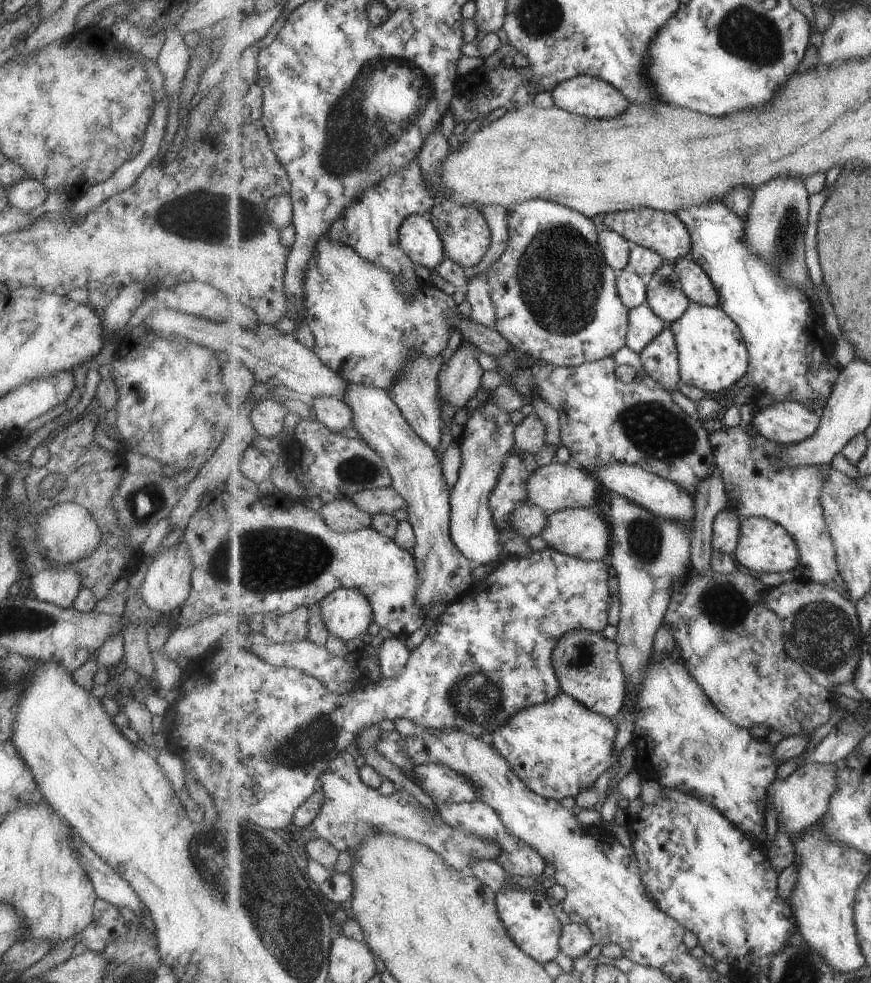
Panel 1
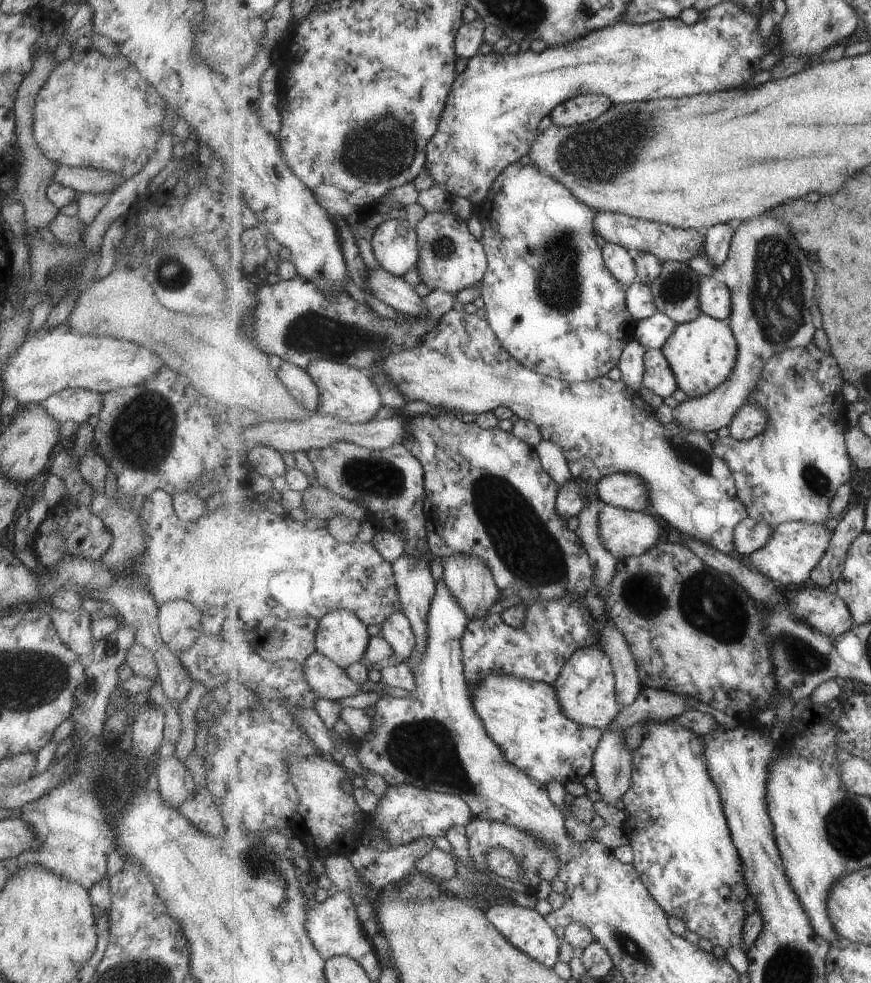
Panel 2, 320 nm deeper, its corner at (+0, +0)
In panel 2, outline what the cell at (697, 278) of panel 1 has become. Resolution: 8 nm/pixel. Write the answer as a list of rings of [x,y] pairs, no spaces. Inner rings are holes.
[[[704,275],[700,284],[702,312],[716,319],[729,319],[732,313],[732,292],[719,275]]]

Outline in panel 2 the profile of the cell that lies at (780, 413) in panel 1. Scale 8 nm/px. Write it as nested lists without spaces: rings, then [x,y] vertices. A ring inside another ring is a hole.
[[[745,403],[728,426],[729,436],[740,441],[751,440],[768,425],[768,411],[753,403]]]

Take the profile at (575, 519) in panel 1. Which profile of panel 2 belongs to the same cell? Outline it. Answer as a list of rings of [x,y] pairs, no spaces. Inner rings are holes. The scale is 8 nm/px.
[[[603,505],[599,514],[599,536],[603,546],[621,561],[642,556],[660,543],[661,524],[643,511]]]

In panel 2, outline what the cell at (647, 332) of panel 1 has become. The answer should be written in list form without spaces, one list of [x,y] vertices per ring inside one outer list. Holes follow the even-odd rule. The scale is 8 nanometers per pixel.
[[[658,311],[657,314],[638,320],[635,340],[639,340],[647,350],[663,349],[677,324],[667,314]]]

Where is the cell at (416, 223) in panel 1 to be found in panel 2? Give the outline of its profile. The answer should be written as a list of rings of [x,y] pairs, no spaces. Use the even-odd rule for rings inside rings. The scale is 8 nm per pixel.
[[[399,218],[383,222],[373,238],[373,249],[381,267],[403,277],[420,261],[420,243],[415,221]]]

